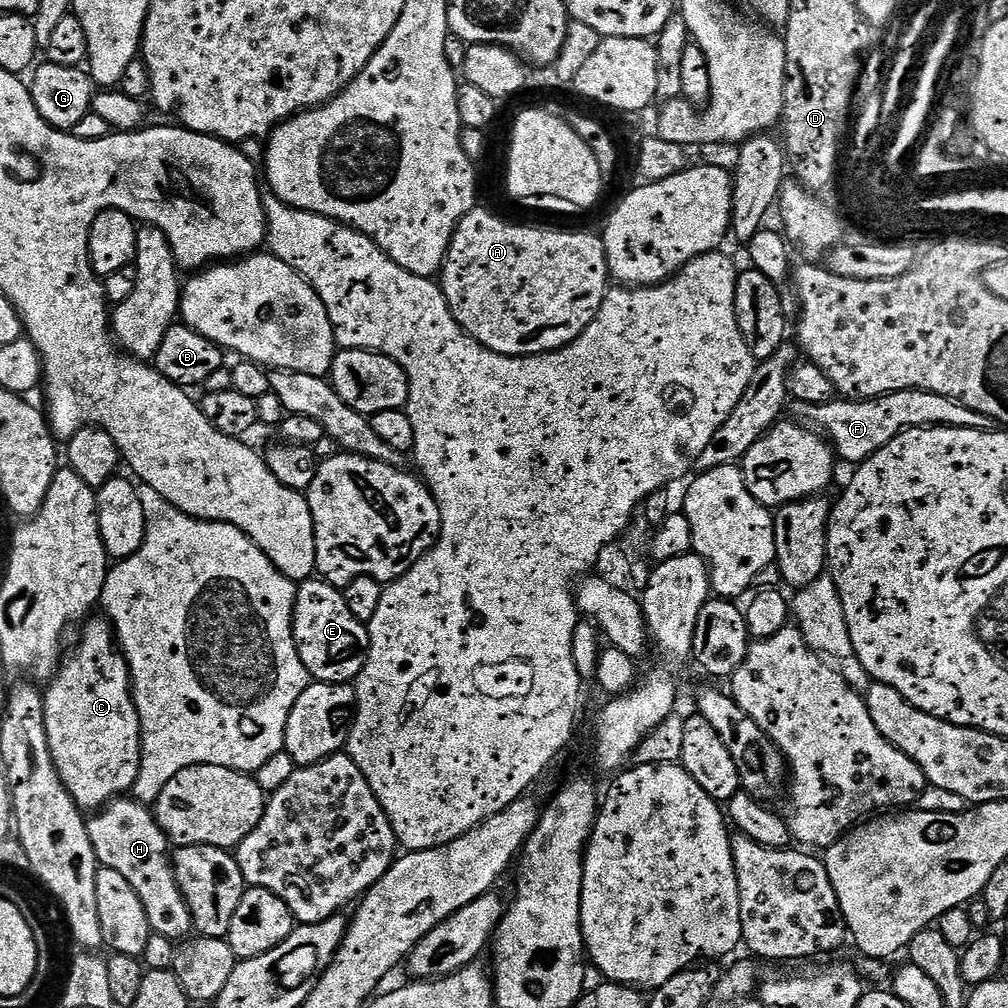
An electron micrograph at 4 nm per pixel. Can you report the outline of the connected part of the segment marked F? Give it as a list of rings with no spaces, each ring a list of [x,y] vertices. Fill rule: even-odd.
[[[918,390],[887,392],[872,400],[837,398],[825,404],[800,404],[798,410],[830,441],[835,455],[849,460],[852,466],[859,466],[868,460],[898,434],[908,428],[982,428],[991,429],[994,422],[986,414],[970,410],[956,400],[942,394]]]

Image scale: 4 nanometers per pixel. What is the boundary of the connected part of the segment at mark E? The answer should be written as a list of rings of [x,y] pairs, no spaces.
[[[309,578],[297,587],[296,612],[292,616],[296,649],[309,677],[321,684],[355,681],[368,657],[368,626],[350,614],[343,591],[323,578]]]

